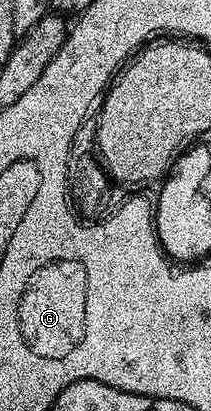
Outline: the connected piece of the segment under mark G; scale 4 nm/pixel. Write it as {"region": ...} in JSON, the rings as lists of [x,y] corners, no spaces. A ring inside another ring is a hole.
{"region":[[[57,255],[37,265],[20,289],[16,303],[17,333],[20,344],[37,359],[62,358],[87,337],[91,318],[86,311],[86,270],[78,258]]]}

